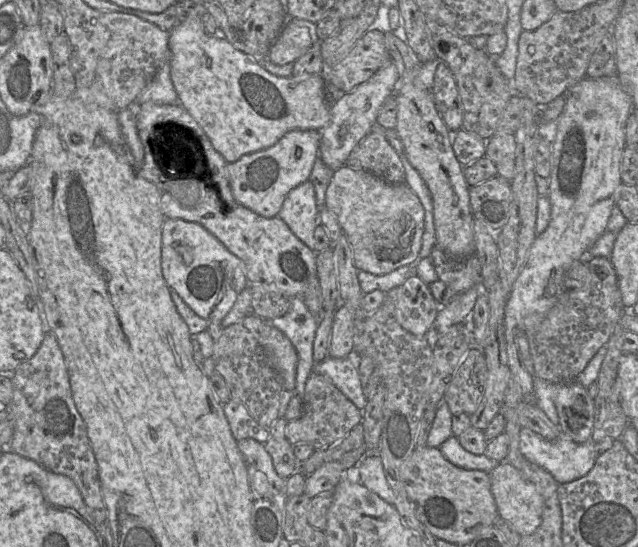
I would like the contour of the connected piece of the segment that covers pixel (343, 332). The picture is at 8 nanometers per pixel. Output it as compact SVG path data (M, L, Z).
M340 307L334 314L328 356L345 358L354 347L353 308Z

